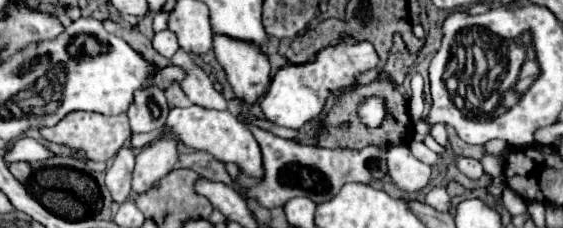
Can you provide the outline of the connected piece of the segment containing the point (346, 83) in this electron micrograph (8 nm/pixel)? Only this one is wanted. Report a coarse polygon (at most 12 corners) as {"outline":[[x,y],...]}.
{"outline":[[341,36],[311,62],[281,66],[261,100],[301,128],[377,68],[371,42]]}

